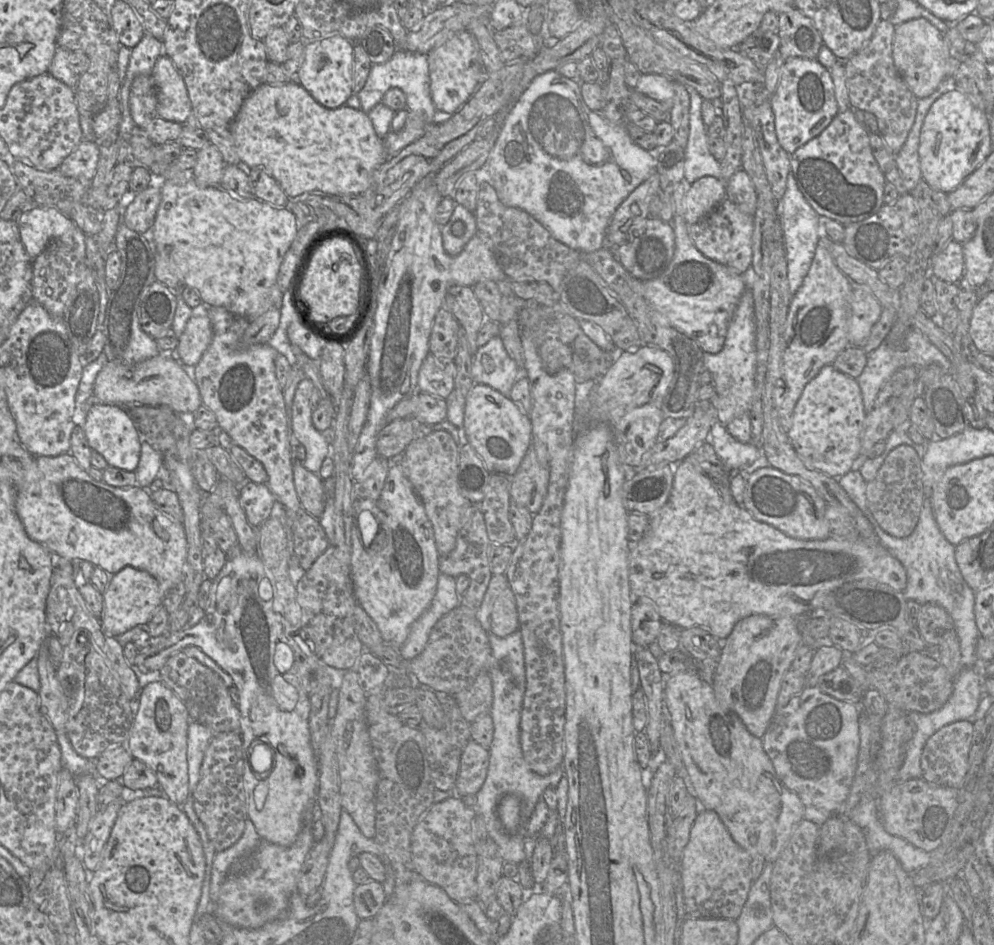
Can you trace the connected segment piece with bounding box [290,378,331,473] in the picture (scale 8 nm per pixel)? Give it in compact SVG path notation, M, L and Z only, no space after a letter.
M308 378L298 384L291 409L290 428L294 437L306 449L303 467L312 473L318 473L324 459L331 453L331 446L327 437L316 430L312 423L310 396L313 388L314 384Z

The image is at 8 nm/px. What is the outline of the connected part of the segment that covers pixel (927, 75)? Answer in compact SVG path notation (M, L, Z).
M923 17L908 20L896 26L892 51L898 74L918 99L934 93L946 77L947 46L944 35Z

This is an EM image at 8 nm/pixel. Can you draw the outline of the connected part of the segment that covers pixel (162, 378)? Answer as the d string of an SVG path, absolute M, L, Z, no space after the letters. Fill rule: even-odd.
M166 353L146 359L133 366L107 362L96 377L93 397L100 404L130 408L135 405L168 406L179 415L193 415L202 405L197 384L192 378L192 368L185 368Z

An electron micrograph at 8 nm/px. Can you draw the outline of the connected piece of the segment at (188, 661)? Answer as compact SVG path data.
M179 651L171 655L160 669L161 681L186 705L190 721L200 722L215 734L240 732L240 711L221 677L195 658Z

